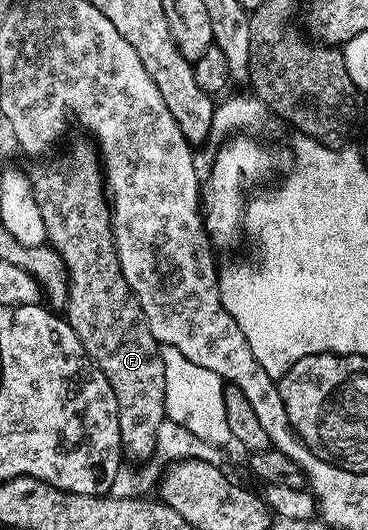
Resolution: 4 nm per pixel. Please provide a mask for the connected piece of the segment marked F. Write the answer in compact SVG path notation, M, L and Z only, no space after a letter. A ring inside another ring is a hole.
M80 143L68 156L64 159L61 167L56 167L53 171L32 171L30 178L32 180L32 192L38 201L38 209L42 209L42 221L46 221L46 229L48 230L48 243L56 248L56 251L62 257L62 261L68 266L68 306L66 308L66 318L68 324L74 329L74 333L78 337L78 341L82 341L82 345L86 349L86 353L96 363L98 370L106 377L106 381L110 381L110 389L114 389L114 397L118 401L118 425L120 426L120 449L125 460L131 461L133 464L143 464L146 459L155 453L156 434L158 427L166 418L164 412L164 398L168 395L168 375L164 372L164 359L160 356L162 352L161 344L156 342L154 333L150 333L150 325L144 316L142 305L136 299L136 294L130 289L130 285L126 281L126 277L122 277L120 272L120 262L118 261L118 253L116 252L116 242L112 240L112 212L110 210L110 199L106 194L106 180L102 170L102 159L96 151L88 143Z

